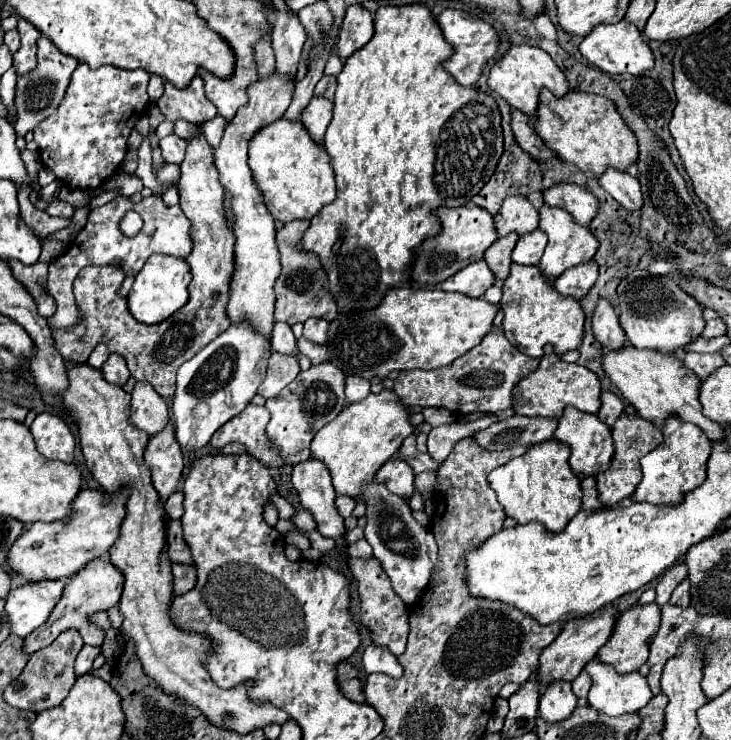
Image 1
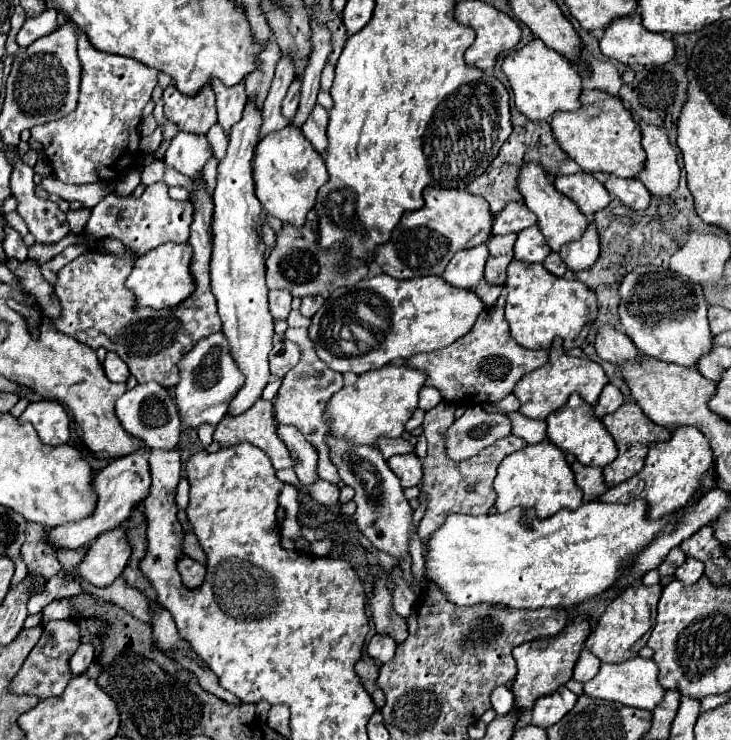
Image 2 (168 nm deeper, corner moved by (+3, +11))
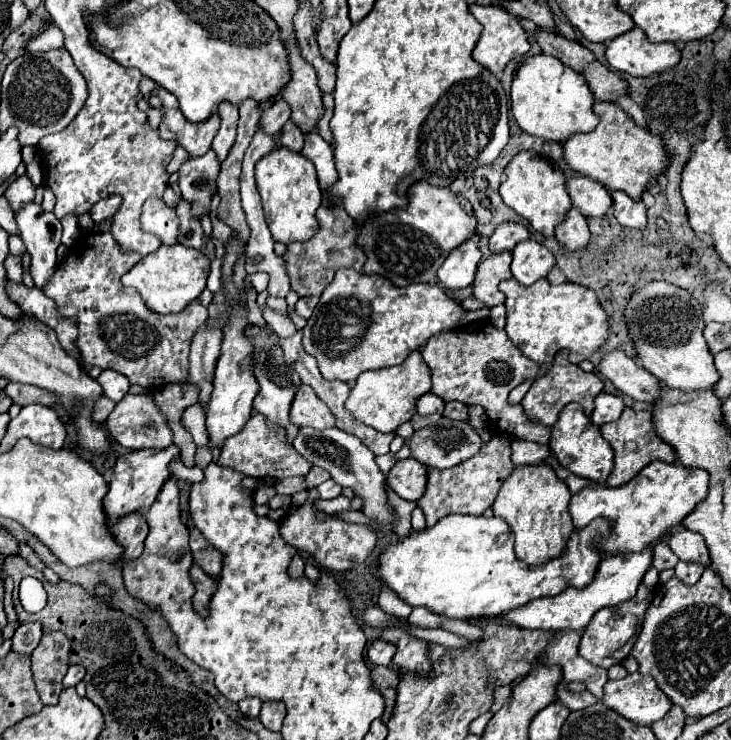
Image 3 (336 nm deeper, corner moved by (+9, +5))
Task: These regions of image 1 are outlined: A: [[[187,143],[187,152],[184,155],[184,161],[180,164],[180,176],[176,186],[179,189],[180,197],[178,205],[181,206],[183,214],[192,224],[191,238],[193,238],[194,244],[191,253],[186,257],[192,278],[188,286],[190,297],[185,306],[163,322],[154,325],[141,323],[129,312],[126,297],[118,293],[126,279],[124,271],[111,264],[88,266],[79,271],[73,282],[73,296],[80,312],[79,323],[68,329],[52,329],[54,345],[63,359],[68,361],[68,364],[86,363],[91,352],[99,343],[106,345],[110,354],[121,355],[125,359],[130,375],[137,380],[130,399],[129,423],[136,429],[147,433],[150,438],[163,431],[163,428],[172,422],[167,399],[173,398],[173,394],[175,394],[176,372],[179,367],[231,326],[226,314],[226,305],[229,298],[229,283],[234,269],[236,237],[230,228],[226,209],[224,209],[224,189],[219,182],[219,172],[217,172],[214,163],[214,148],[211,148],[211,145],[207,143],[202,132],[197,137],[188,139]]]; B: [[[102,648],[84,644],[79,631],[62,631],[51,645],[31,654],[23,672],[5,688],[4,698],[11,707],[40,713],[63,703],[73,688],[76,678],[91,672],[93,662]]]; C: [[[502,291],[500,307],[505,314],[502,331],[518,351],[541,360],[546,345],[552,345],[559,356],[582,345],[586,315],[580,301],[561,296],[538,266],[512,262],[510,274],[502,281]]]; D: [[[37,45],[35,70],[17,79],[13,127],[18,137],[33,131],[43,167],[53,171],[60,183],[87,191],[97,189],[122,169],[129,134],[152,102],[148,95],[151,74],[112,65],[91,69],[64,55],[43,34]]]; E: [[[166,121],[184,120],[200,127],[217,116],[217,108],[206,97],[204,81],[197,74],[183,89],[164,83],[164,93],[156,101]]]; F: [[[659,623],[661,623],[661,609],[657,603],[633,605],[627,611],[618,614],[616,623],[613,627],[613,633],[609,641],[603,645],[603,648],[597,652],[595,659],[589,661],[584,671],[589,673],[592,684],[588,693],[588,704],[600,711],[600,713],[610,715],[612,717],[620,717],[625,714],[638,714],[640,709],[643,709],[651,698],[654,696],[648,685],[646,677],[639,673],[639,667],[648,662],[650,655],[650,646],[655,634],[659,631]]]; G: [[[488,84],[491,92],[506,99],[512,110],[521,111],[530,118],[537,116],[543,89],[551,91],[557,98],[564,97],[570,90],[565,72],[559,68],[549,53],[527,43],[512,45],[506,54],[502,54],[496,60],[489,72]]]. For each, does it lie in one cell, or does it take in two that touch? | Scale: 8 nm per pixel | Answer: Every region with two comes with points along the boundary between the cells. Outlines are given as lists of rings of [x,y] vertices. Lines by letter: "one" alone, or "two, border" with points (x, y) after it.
A: two, border (137, 382), (144, 380), (166, 400)
B: two, border (84, 644), (73, 663), (73, 671), (76, 677)
C: one
D: two, border (79, 61), (67, 83), (66, 91), (57, 110), (54, 114), (43, 119), (34, 130)
E: one
F: two, border (595, 658), (610, 664), (620, 673), (638, 670)
G: one

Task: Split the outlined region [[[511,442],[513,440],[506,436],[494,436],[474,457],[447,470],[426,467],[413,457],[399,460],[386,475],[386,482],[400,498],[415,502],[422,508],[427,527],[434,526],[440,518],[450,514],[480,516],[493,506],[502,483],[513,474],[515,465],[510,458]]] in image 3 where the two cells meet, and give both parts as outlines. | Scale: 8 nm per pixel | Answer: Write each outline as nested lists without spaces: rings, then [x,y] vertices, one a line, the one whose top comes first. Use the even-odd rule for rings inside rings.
[[[494,436],[480,448],[474,457],[451,469],[438,470],[428,467],[426,493],[418,499],[417,505],[424,511],[426,526],[431,527],[444,516],[450,514],[480,516],[493,506],[494,499],[501,490],[502,483],[513,474],[515,465],[512,461],[510,444],[506,436]]]
[[[413,457],[395,462],[394,467],[386,475],[388,486],[404,500],[418,503],[418,499],[426,493],[428,467]]]

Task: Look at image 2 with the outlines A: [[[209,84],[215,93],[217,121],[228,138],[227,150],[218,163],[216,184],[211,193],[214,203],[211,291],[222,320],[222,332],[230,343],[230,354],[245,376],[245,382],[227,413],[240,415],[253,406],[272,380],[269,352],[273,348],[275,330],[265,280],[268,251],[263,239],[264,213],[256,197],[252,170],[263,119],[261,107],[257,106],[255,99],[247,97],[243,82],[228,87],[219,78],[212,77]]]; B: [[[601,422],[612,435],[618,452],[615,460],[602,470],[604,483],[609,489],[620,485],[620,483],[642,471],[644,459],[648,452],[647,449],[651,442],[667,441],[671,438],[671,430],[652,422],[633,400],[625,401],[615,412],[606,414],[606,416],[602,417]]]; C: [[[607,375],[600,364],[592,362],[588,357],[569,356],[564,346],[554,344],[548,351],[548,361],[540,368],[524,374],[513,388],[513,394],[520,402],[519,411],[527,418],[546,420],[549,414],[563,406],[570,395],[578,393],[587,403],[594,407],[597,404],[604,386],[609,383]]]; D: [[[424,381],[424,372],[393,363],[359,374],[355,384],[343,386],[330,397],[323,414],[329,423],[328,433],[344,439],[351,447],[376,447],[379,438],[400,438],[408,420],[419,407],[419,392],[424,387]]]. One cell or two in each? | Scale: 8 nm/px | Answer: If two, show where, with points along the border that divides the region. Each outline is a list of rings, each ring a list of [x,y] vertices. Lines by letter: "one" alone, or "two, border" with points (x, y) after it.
A: two, border (247, 97), (240, 118), (227, 131), (227, 134)
B: one
C: one
D: one

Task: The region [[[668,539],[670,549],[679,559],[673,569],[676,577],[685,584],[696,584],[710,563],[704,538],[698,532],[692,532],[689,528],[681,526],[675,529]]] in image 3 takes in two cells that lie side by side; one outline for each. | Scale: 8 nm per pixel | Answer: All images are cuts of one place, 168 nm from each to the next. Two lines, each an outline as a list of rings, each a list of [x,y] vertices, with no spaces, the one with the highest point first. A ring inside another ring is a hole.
[[[683,526],[675,529],[668,536],[670,549],[678,556],[679,561],[710,563],[710,555],[704,538],[698,532],[692,532]]]
[[[678,561],[675,568],[675,575],[685,584],[692,585],[698,582],[706,568],[705,564],[694,561]]]

